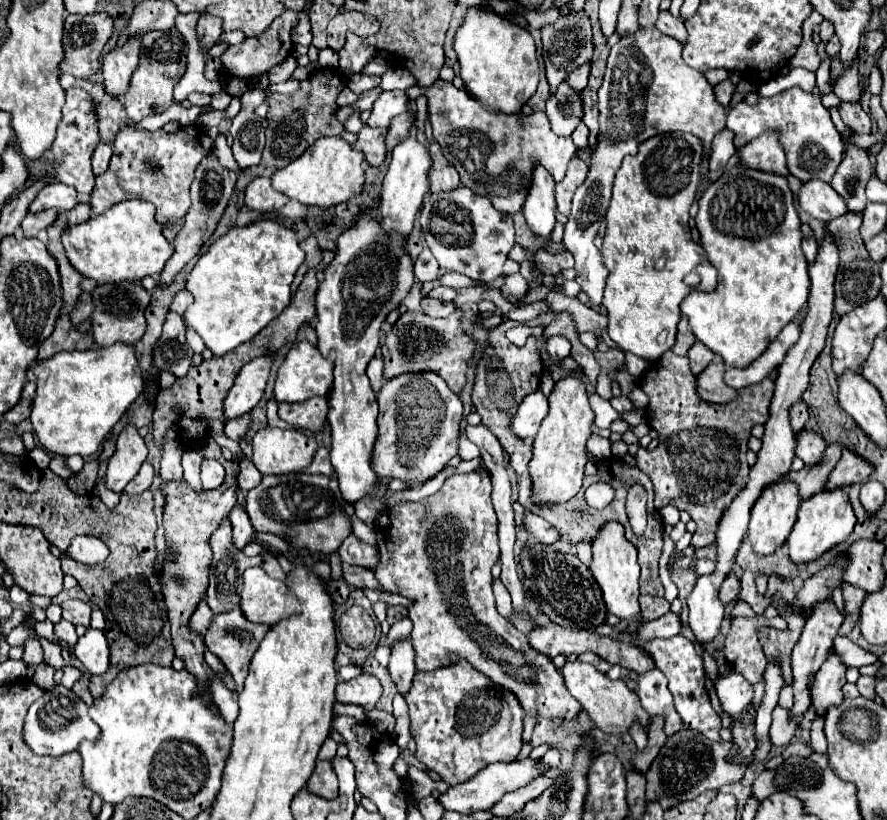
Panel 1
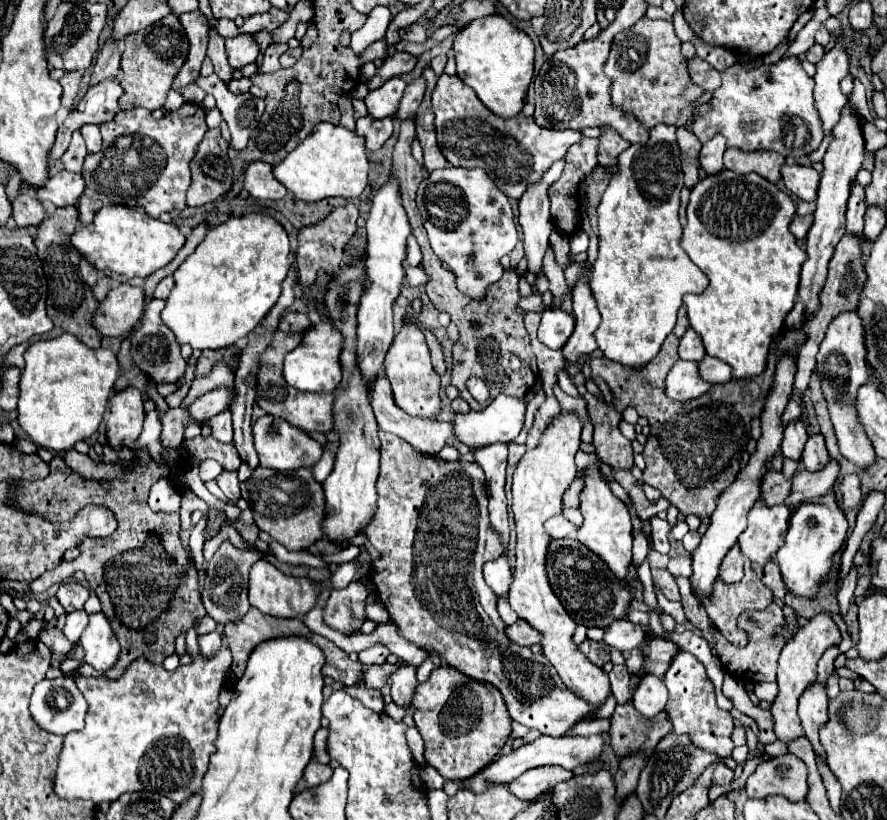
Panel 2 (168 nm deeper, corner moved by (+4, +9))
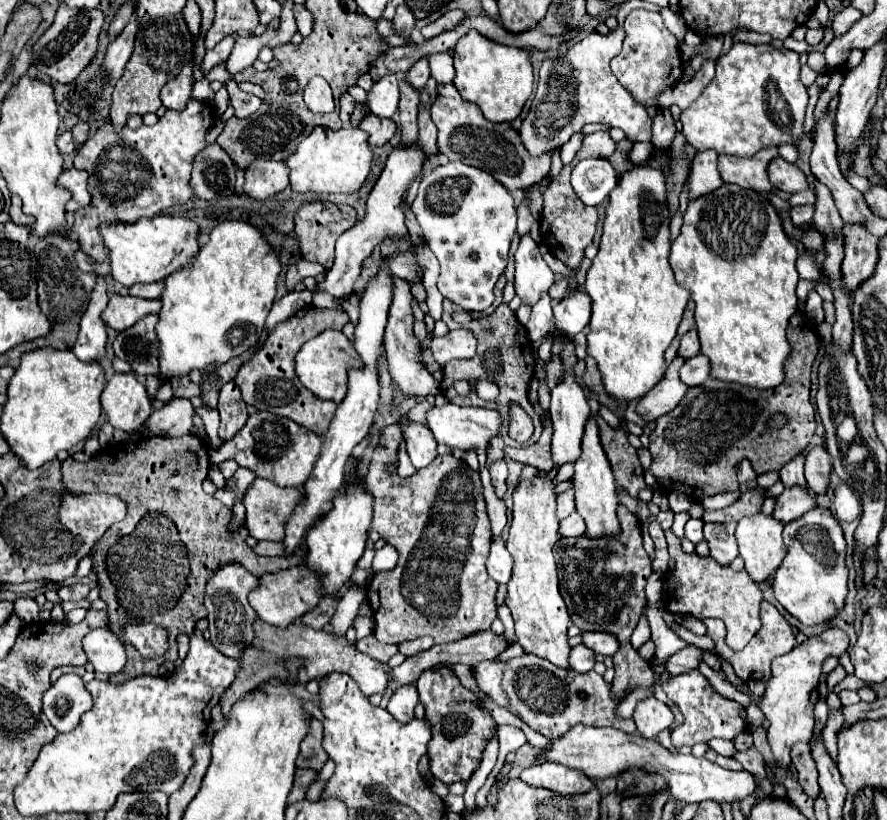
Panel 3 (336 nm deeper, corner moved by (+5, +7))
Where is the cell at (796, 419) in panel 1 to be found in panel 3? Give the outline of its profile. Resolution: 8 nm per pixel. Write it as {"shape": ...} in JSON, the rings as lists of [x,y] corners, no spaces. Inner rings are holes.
{"shape":[[[804,453],[796,455],[794,459],[790,459],[782,469],[780,469],[780,481],[786,485],[786,487],[792,487],[792,485],[806,485],[806,479],[804,479]]]}

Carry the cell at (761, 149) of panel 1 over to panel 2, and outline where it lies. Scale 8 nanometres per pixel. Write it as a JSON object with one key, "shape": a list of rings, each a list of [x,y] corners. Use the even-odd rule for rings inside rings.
{"shape":[[[727,149],[723,155],[723,165],[729,171],[735,171],[739,175],[757,173],[765,177],[771,183],[779,183],[781,175],[779,169],[785,163],[785,157],[779,153],[769,151],[757,151],[757,153],[741,153],[739,149]]]}

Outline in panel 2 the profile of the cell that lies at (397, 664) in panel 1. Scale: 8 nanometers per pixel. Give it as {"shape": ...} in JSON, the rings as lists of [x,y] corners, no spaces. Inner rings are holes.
{"shape":[[[399,665],[399,669],[391,677],[391,697],[393,703],[399,707],[407,707],[415,695],[417,679],[415,679],[415,667],[411,665]]]}

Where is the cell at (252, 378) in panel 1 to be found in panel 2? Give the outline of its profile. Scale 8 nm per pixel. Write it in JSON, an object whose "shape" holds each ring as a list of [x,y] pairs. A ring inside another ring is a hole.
{"shape":[[[215,389],[215,391],[209,391],[205,393],[203,397],[195,399],[189,407],[187,407],[187,413],[191,417],[191,421],[187,423],[187,429],[189,427],[197,427],[201,425],[203,421],[211,419],[213,415],[221,413],[223,409],[227,409],[231,405],[235,397],[235,391],[233,389]]]}

